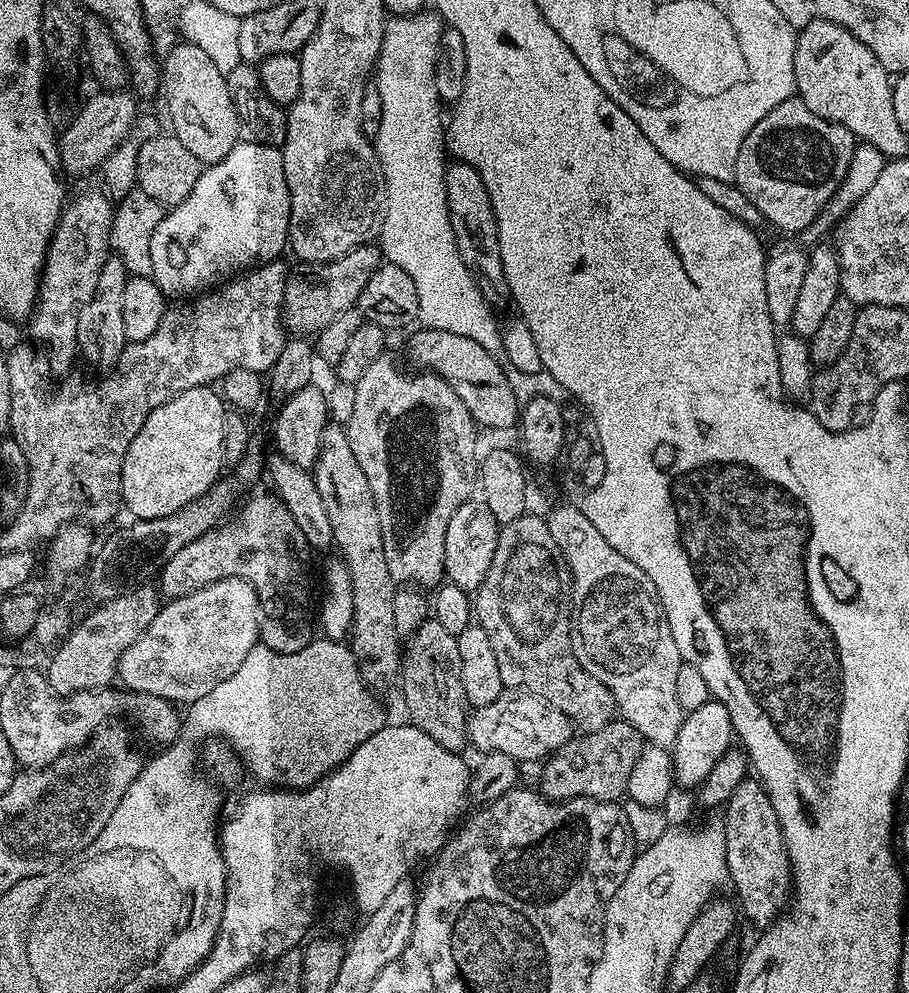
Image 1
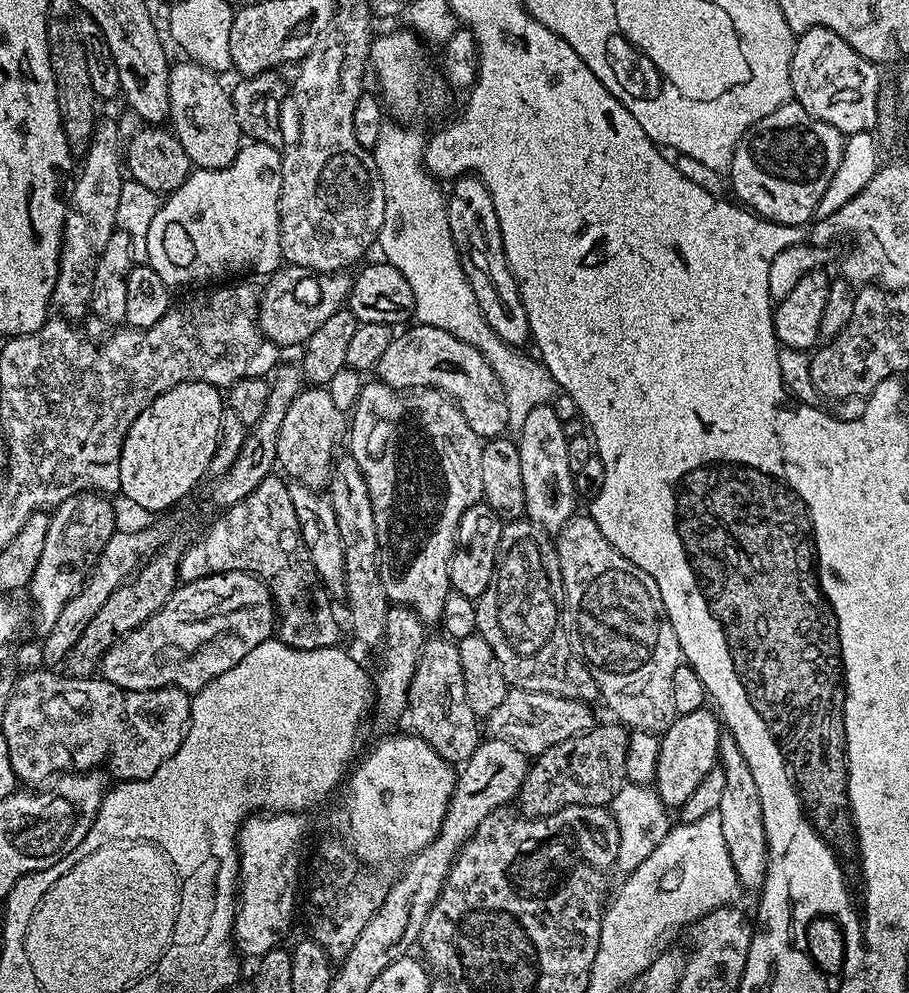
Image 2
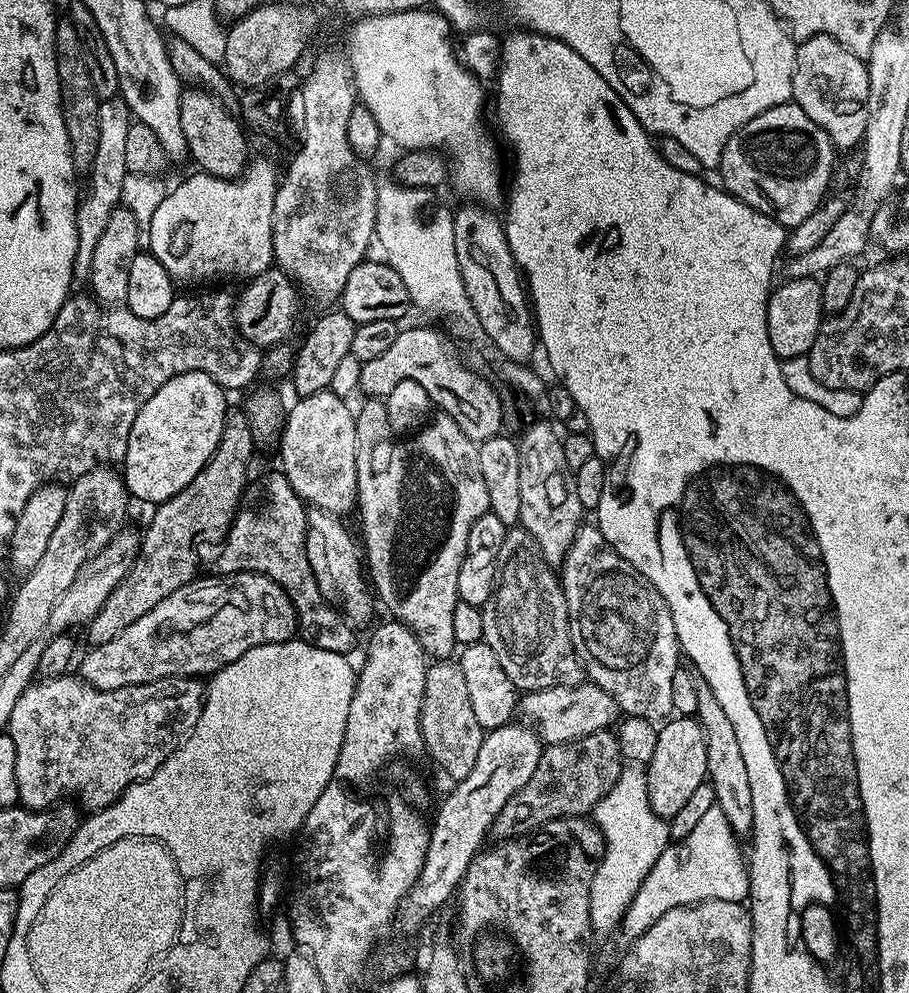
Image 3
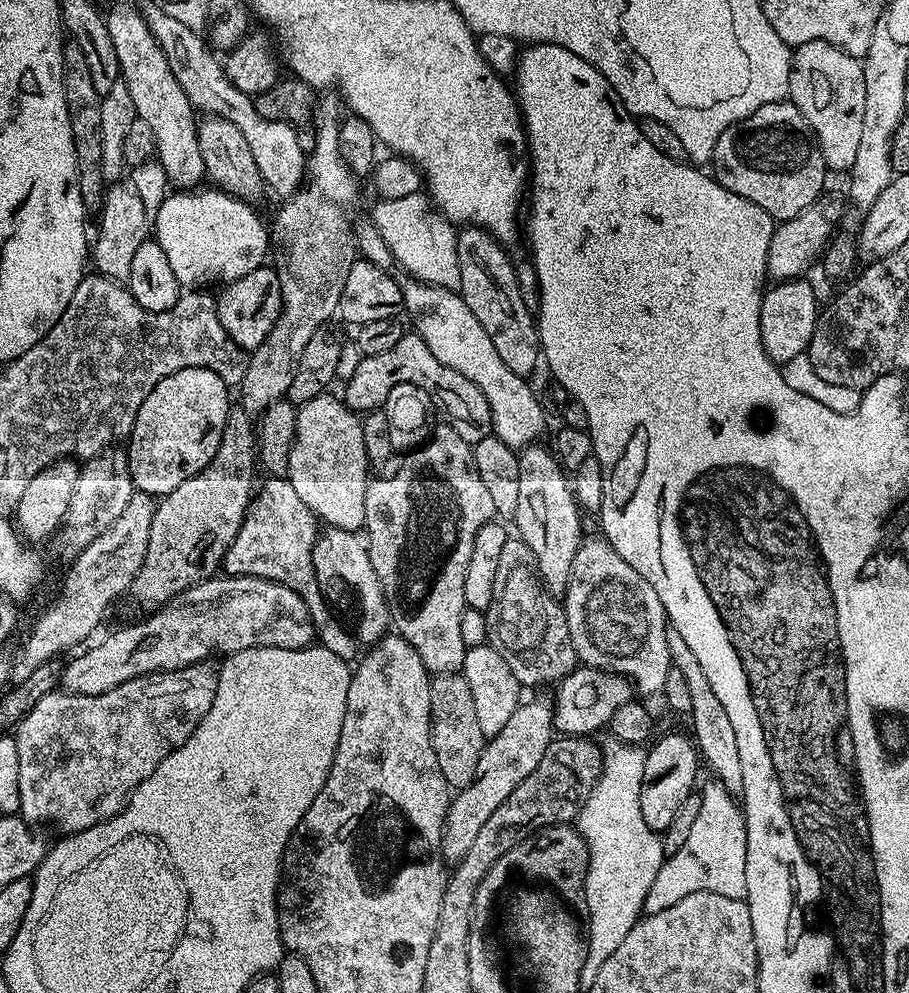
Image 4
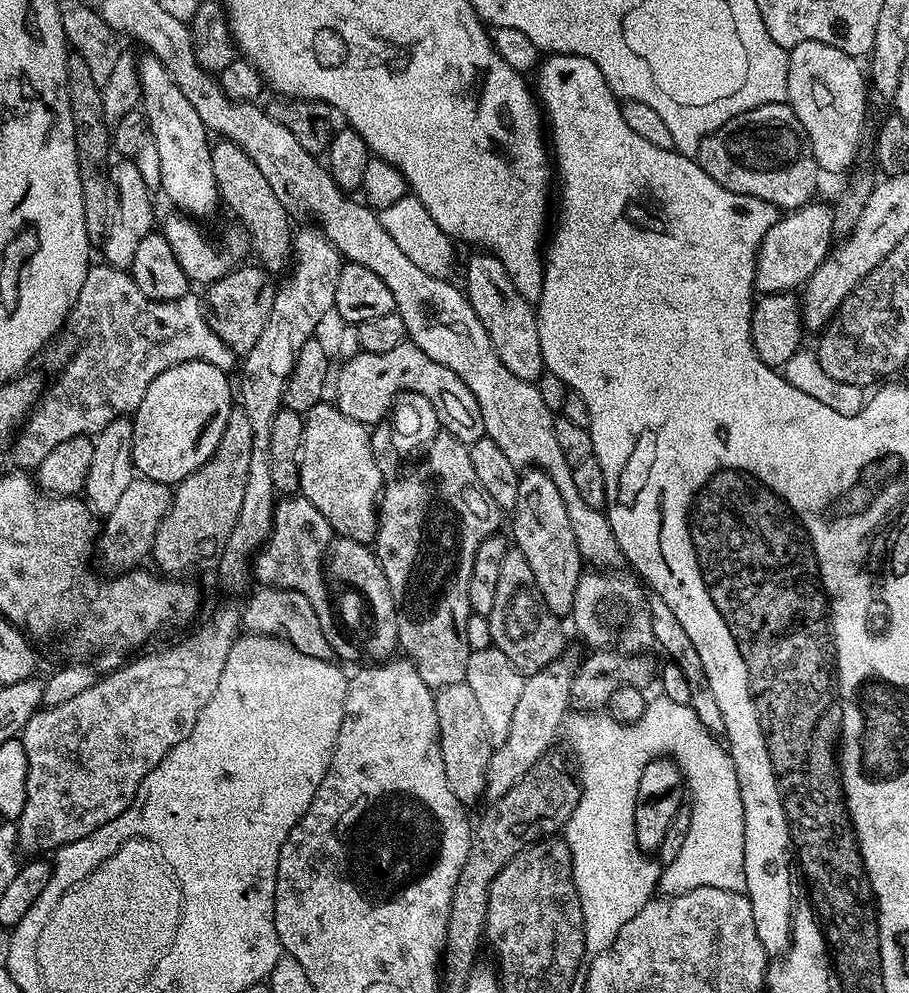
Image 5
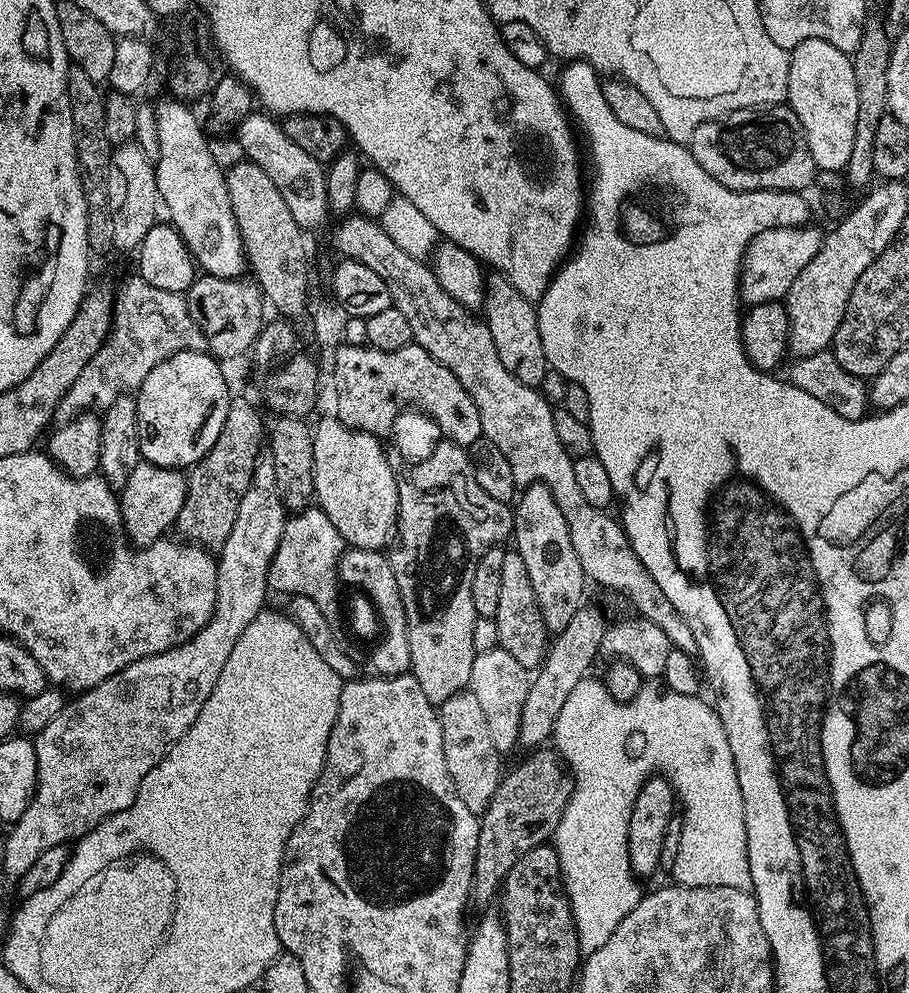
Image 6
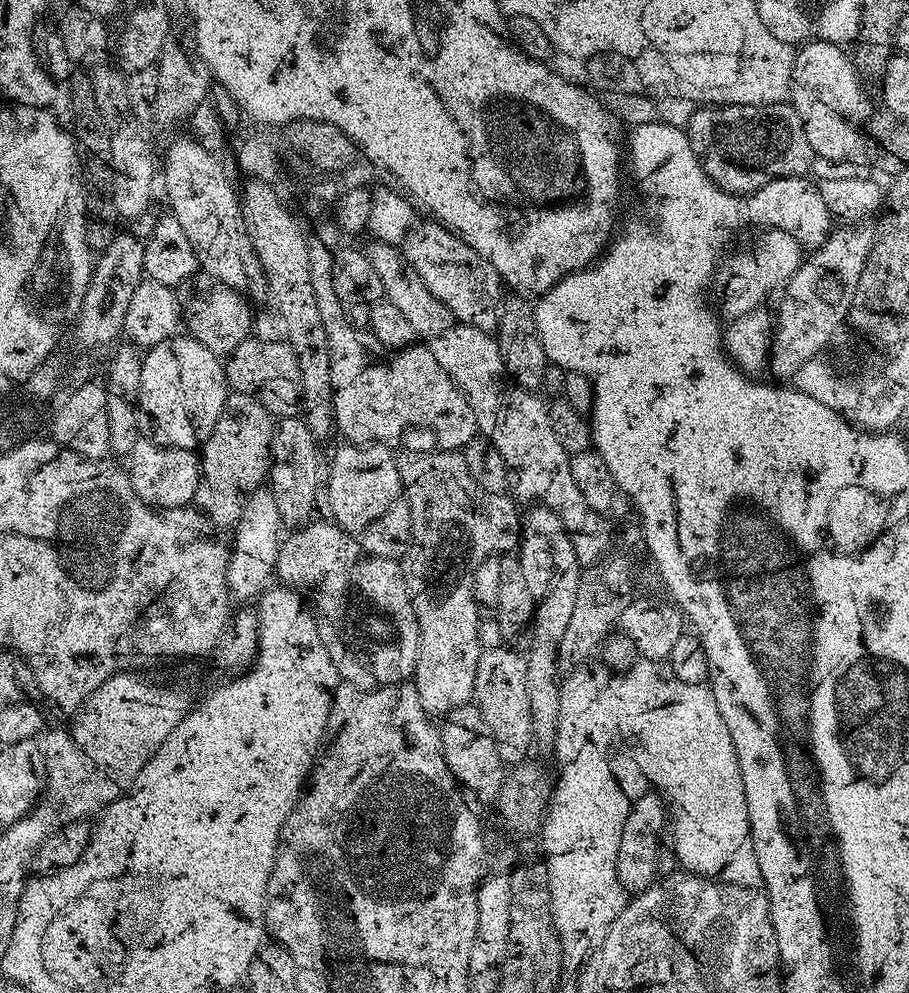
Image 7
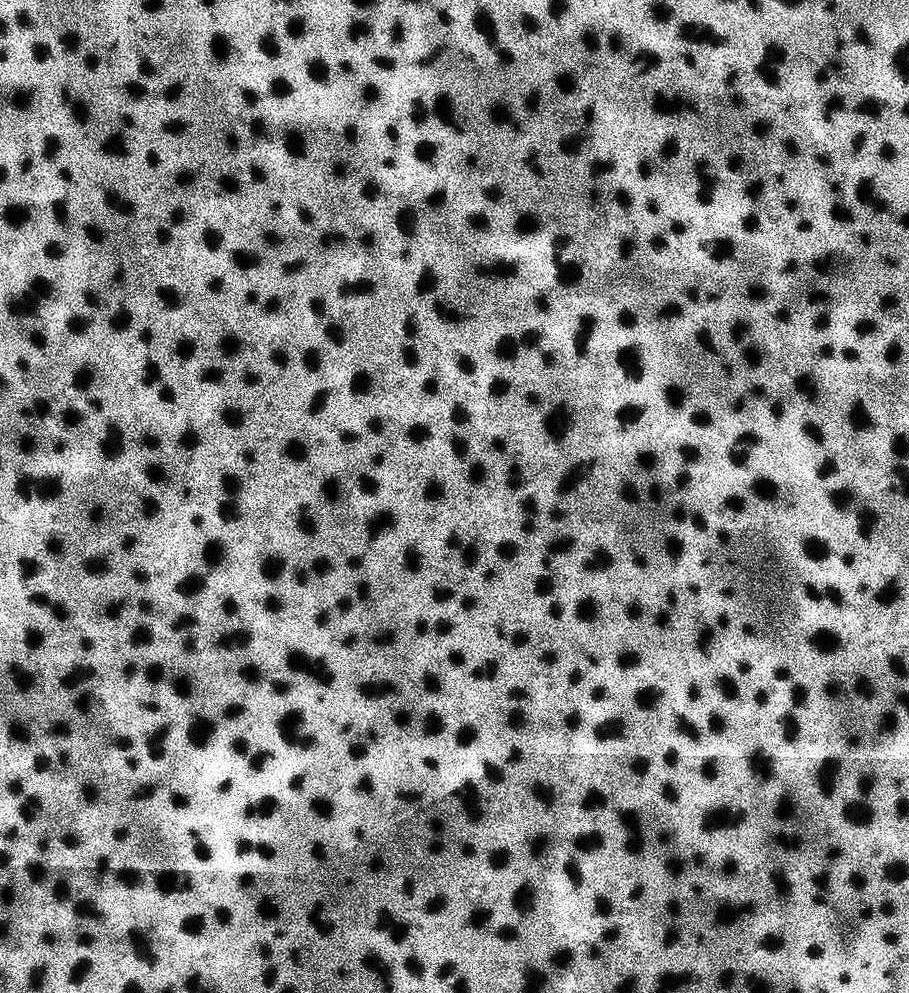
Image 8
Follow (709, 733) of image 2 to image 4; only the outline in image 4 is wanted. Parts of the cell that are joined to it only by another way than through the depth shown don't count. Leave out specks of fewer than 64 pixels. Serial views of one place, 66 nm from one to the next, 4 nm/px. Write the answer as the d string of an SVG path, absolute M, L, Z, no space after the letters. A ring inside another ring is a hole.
M668 732L665 736L658 736L651 741L652 749L649 747L644 753L644 765L640 779L640 809L642 810L642 822L646 822L648 831L663 834L670 826L675 812L681 808L682 802L686 802L686 798L693 795L695 788L692 787L696 784L696 771L702 768L702 760L695 743L685 733L685 737L680 732Z

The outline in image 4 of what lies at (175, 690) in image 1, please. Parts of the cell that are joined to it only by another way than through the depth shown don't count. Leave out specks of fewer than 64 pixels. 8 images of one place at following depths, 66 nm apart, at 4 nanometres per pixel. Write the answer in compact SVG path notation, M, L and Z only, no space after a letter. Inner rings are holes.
M224 574L204 580L145 616L148 617L137 624L128 624L110 633L101 644L77 651L71 657L73 660L63 665L59 687L65 692L87 696L106 694L106 690L136 676L174 672L207 661L211 652L231 654L243 648L307 648L316 640L306 602L302 602L290 586L257 576Z

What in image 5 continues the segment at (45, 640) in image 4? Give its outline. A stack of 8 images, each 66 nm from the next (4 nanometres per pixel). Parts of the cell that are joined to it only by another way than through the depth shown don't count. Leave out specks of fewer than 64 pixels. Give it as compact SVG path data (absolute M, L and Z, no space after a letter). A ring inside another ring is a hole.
M133 478L130 486L126 486L122 498L118 498L118 506L107 512L98 537L98 560L109 568L109 573L123 574L149 559L158 526L162 526L162 518L166 518L172 505L172 493L169 485L143 478Z

